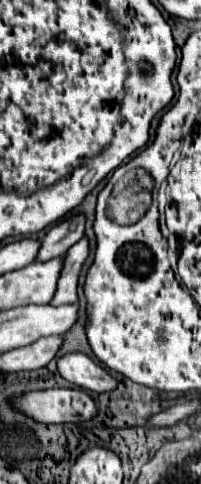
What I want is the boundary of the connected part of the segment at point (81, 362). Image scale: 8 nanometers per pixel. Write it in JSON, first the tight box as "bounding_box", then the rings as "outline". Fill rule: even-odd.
{"bounding_box":[58,353,116,393],"outline":[[[68,353],[58,359],[60,375],[92,393],[106,393],[116,389],[116,381],[88,355],[84,353]]]}

